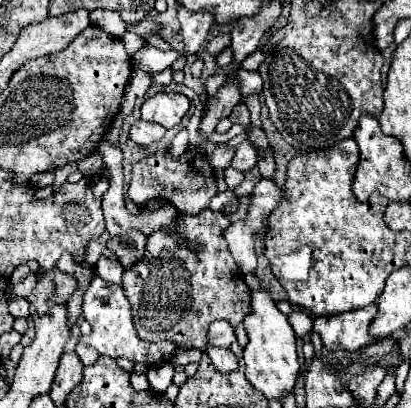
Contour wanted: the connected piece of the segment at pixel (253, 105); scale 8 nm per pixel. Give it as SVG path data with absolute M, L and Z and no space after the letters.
M253 94L243 99L244 104L248 106L248 110L251 113L250 115L251 124L255 127L262 126L260 120L261 103L257 98L259 98L259 95Z

